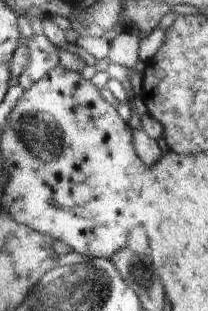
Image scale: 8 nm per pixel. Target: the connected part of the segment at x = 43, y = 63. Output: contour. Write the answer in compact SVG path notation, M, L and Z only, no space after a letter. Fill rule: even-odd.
M31 35L26 39L26 46L29 48L29 63L18 77L18 84L24 91L59 64L58 47L46 35Z

